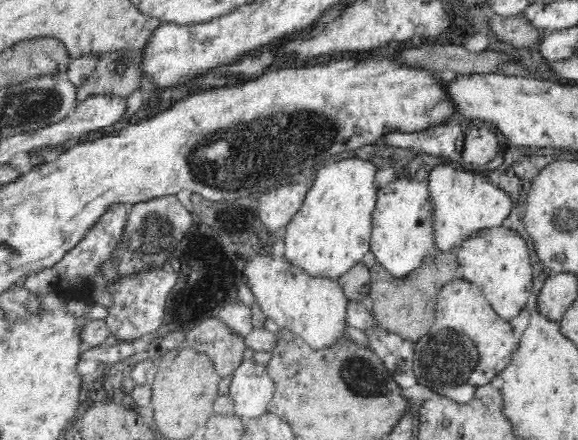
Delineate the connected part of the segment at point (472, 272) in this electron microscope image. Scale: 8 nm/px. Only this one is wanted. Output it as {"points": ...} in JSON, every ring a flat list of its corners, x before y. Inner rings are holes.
{"points":[[498,226,479,229,459,242,454,253,463,279,479,287,494,311,504,320,517,317,532,291,532,266,524,239,512,230]]}

